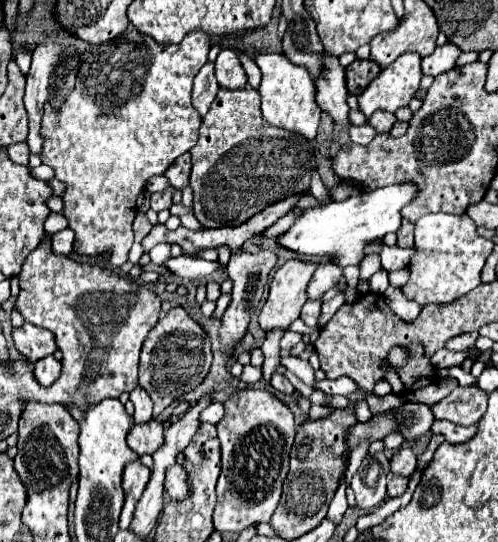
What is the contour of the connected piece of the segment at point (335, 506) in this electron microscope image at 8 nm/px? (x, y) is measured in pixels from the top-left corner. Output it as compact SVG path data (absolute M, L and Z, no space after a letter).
M342 476L340 478L340 486L338 486L338 490L336 490L334 498L332 498L330 510L328 510L328 518L336 520L336 524L338 524L346 510L348 510L348 502L346 502L346 478Z

